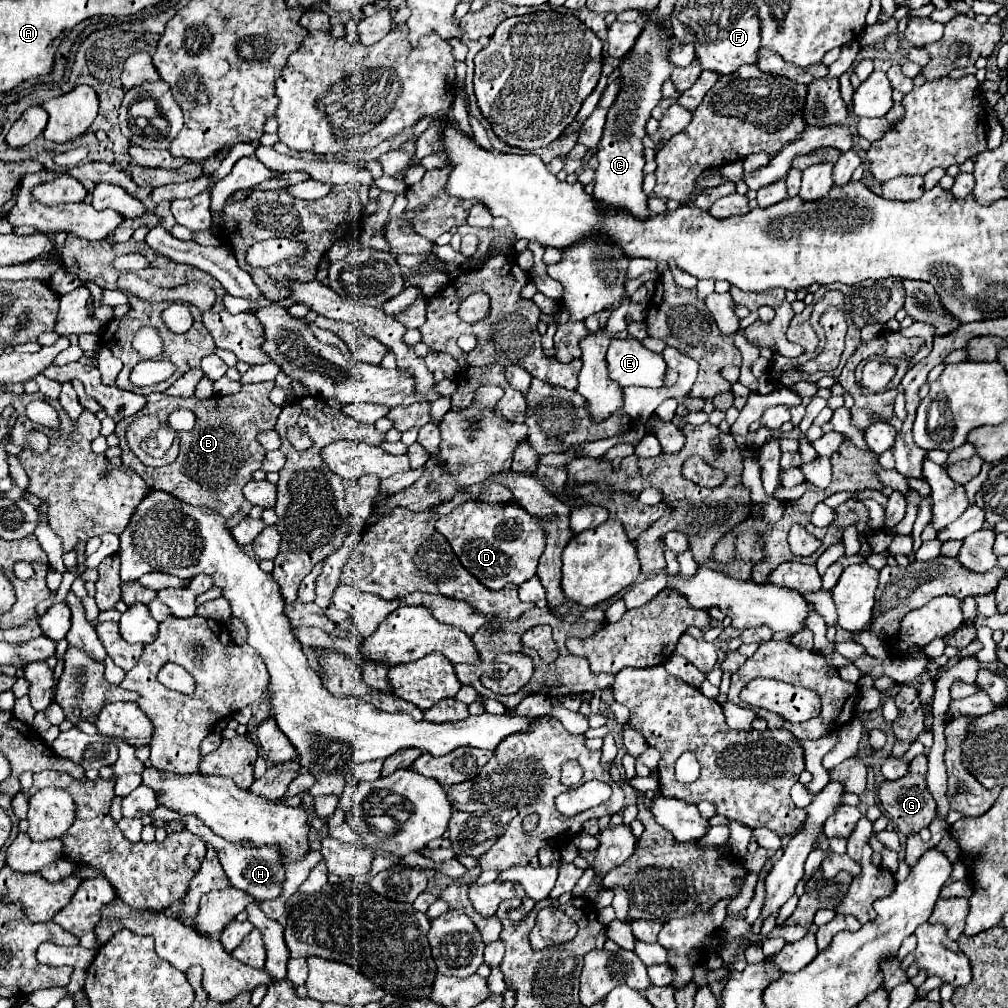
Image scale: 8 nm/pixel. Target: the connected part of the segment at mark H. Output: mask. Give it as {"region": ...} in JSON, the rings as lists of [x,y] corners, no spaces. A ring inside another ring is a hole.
{"region":[[[157,807],[153,813],[151,813],[153,819],[163,819],[163,821],[179,821],[179,823],[185,823],[185,827],[195,833],[197,837],[201,837],[203,841],[209,841],[211,845],[215,845],[217,853],[219,853],[219,861],[223,865],[223,871],[225,875],[229,877],[231,885],[237,887],[237,889],[243,889],[247,891],[249,895],[253,895],[257,901],[263,901],[263,899],[275,899],[281,895],[281,883],[285,879],[285,867],[281,863],[281,855],[279,855],[279,847],[243,847],[243,845],[235,845],[235,843],[229,843],[221,837],[217,837],[207,825],[201,823],[201,819],[197,815],[183,815],[183,813],[177,813],[169,807]]]}

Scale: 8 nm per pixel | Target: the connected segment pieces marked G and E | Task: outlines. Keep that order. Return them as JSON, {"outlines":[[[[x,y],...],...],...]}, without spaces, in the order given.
{"outlines":[[[[917,755],[911,761],[911,773],[909,775],[901,777],[901,779],[895,779],[895,781],[883,781],[877,787],[877,795],[879,795],[879,801],[881,801],[883,809],[887,811],[889,819],[899,827],[899,831],[905,833],[905,835],[921,831],[923,827],[929,827],[931,821],[935,819],[937,803],[935,803],[933,795],[927,791],[925,773],[927,773],[927,759],[923,755]]],[[[613,339],[607,351],[609,377],[621,387],[663,387],[667,365],[659,353],[649,351],[637,339]]]]}

